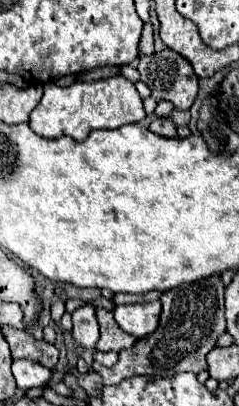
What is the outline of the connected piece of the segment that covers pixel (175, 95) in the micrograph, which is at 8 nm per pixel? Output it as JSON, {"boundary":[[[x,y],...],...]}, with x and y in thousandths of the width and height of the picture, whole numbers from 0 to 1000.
{"boundary":[[[686,121],[619,140],[586,135],[577,180],[653,249],[695,244],[728,254],[736,268],[787,273],[828,234],[828,190],[795,155],[720,121]]]}

